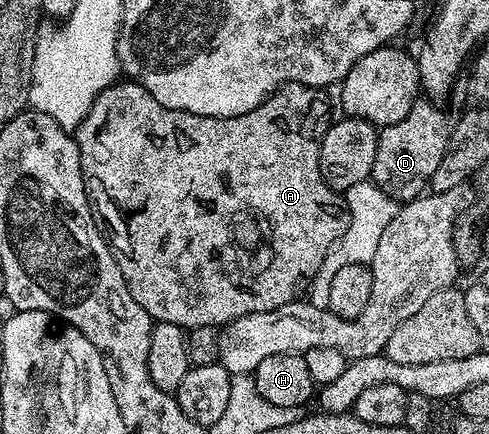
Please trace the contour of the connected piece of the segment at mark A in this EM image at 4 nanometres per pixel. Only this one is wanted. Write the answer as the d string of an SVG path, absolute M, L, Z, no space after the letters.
M118 80L103 92L99 92L87 116L83 116L75 131L83 180L95 207L96 217L107 231L109 248L113 251L117 267L123 272L123 280L133 299L149 313L154 323L166 322L182 328L221 328L227 322L234 322L236 318L255 312L271 312L271 308L296 302L308 291L313 277L323 264L323 256L327 256L331 244L335 244L335 240L343 236L349 223L349 209L345 207L344 197L329 187L327 180L323 180L321 171L320 141L323 127L326 125L325 113L329 110L321 94L324 93L318 87L288 82L279 87L266 102L259 104L259 108L243 112L243 116L200 118L191 112L159 104L159 100L155 100L155 96L147 92L147 88L132 80Z

